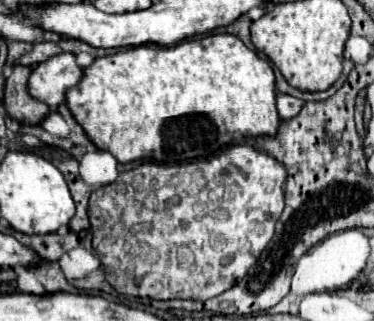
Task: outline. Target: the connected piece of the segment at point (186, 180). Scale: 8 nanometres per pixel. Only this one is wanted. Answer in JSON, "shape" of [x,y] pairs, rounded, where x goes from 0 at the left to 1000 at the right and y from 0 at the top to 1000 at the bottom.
{"shape":[[[620,452],[620,458],[599,464],[588,477],[588,495],[572,495],[567,514],[578,514],[572,520],[578,539],[561,539],[561,495],[503,508],[503,514],[465,514],[465,520],[385,508],[364,526],[321,539],[305,570],[267,583],[246,601],[241,645],[235,645],[235,670],[241,670],[241,695],[246,695],[246,732],[251,732],[246,763],[251,763],[267,813],[273,813],[283,875],[316,913],[337,913],[337,919],[358,919],[358,925],[396,925],[396,931],[535,931],[535,938],[545,938],[545,931],[561,931],[572,919],[588,919],[604,900],[615,900],[620,888],[631,888],[658,857],[658,844],[684,819],[684,807],[695,801],[695,788],[706,782],[706,769],[727,745],[733,701],[749,682],[749,664],[759,651],[759,570],[765,570],[770,533],[765,533],[759,508],[749,508],[743,495],[717,483],[711,470],[668,458],[668,452]]]}

